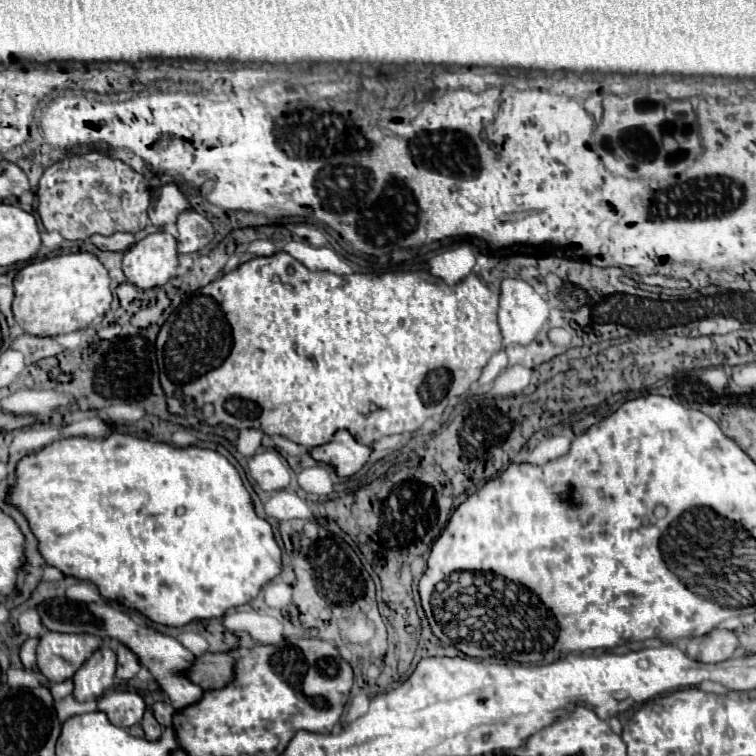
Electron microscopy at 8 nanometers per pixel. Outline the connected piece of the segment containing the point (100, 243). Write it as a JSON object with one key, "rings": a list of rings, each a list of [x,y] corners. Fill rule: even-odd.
{"rings":[[[112,234],[112,236],[92,236],[92,242],[100,248],[100,250],[112,250],[112,252],[124,252],[134,244],[134,234]]]}

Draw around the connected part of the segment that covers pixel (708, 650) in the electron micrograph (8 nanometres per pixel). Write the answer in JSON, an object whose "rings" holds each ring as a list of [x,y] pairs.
{"rings":[[[714,628],[712,632],[692,638],[688,642],[686,654],[700,662],[720,662],[734,656],[738,650],[738,636],[732,630]]]}

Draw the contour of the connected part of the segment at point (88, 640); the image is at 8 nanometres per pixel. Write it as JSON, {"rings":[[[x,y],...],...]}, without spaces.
{"rings":[[[46,632],[38,644],[38,668],[50,682],[64,682],[100,648],[96,636]]]}

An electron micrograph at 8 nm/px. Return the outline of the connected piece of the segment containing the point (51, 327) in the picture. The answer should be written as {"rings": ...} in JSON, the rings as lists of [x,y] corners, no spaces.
{"rings":[[[90,252],[52,256],[40,262],[30,262],[16,274],[14,290],[14,318],[28,334],[34,336],[58,336],[82,330],[94,318],[104,316],[112,302],[108,270]]]}

